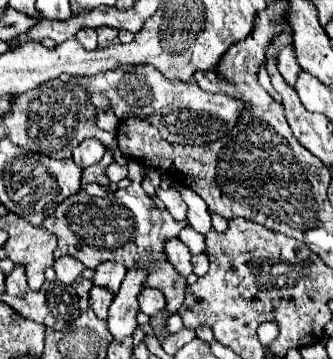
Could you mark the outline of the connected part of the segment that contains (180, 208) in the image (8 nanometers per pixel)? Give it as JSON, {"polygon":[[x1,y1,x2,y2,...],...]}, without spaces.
{"polygon":[[157,189,157,197,165,203,167,211,173,215,175,221,183,221,187,217,187,205,185,201,181,199,179,191,177,189]]}

